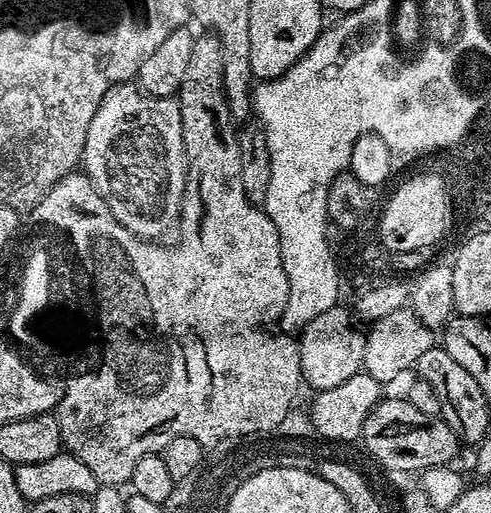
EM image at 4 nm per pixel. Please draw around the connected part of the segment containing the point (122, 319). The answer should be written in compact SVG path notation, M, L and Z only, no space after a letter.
M212 33L198 34L193 41L191 61L181 82L179 102L181 104L181 124L183 125L183 145L187 160L185 176L185 196L181 202L179 232L181 240L174 247L164 247L161 241L140 239L131 229L119 225L101 200L95 185L84 173L65 175L55 184L41 200L33 206L37 210L37 219L53 219L53 223L61 223L61 227L69 227L73 231L73 239L77 239L77 247L81 247L81 255L85 255L85 263L93 267L93 275L97 275L97 295L101 295L101 323L105 323L105 335L109 335L109 347L105 347L105 367L101 367L101 375L93 375L93 379L77 379L73 387L69 387L69 395L61 395L55 408L55 414L61 430L61 442L64 450L70 455L79 457L91 473L95 473L98 484L106 487L120 488L128 484L135 473L135 465L148 455L161 453L175 437L191 437L202 446L202 449L213 449L223 445L227 437L240 435L262 435L264 428L273 427L277 420L291 415L293 402L297 399L297 390L302 390L301 362L299 361L298 340L290 332L281 328L281 318L289 296L287 273L283 269L283 257L279 245L279 233L271 221L271 217L258 204L251 202L247 193L243 193L243 181L239 169L238 136L233 135L231 128L225 124L229 115L229 106L225 104L225 92L221 90L223 81L223 61L221 60L221 42Z

